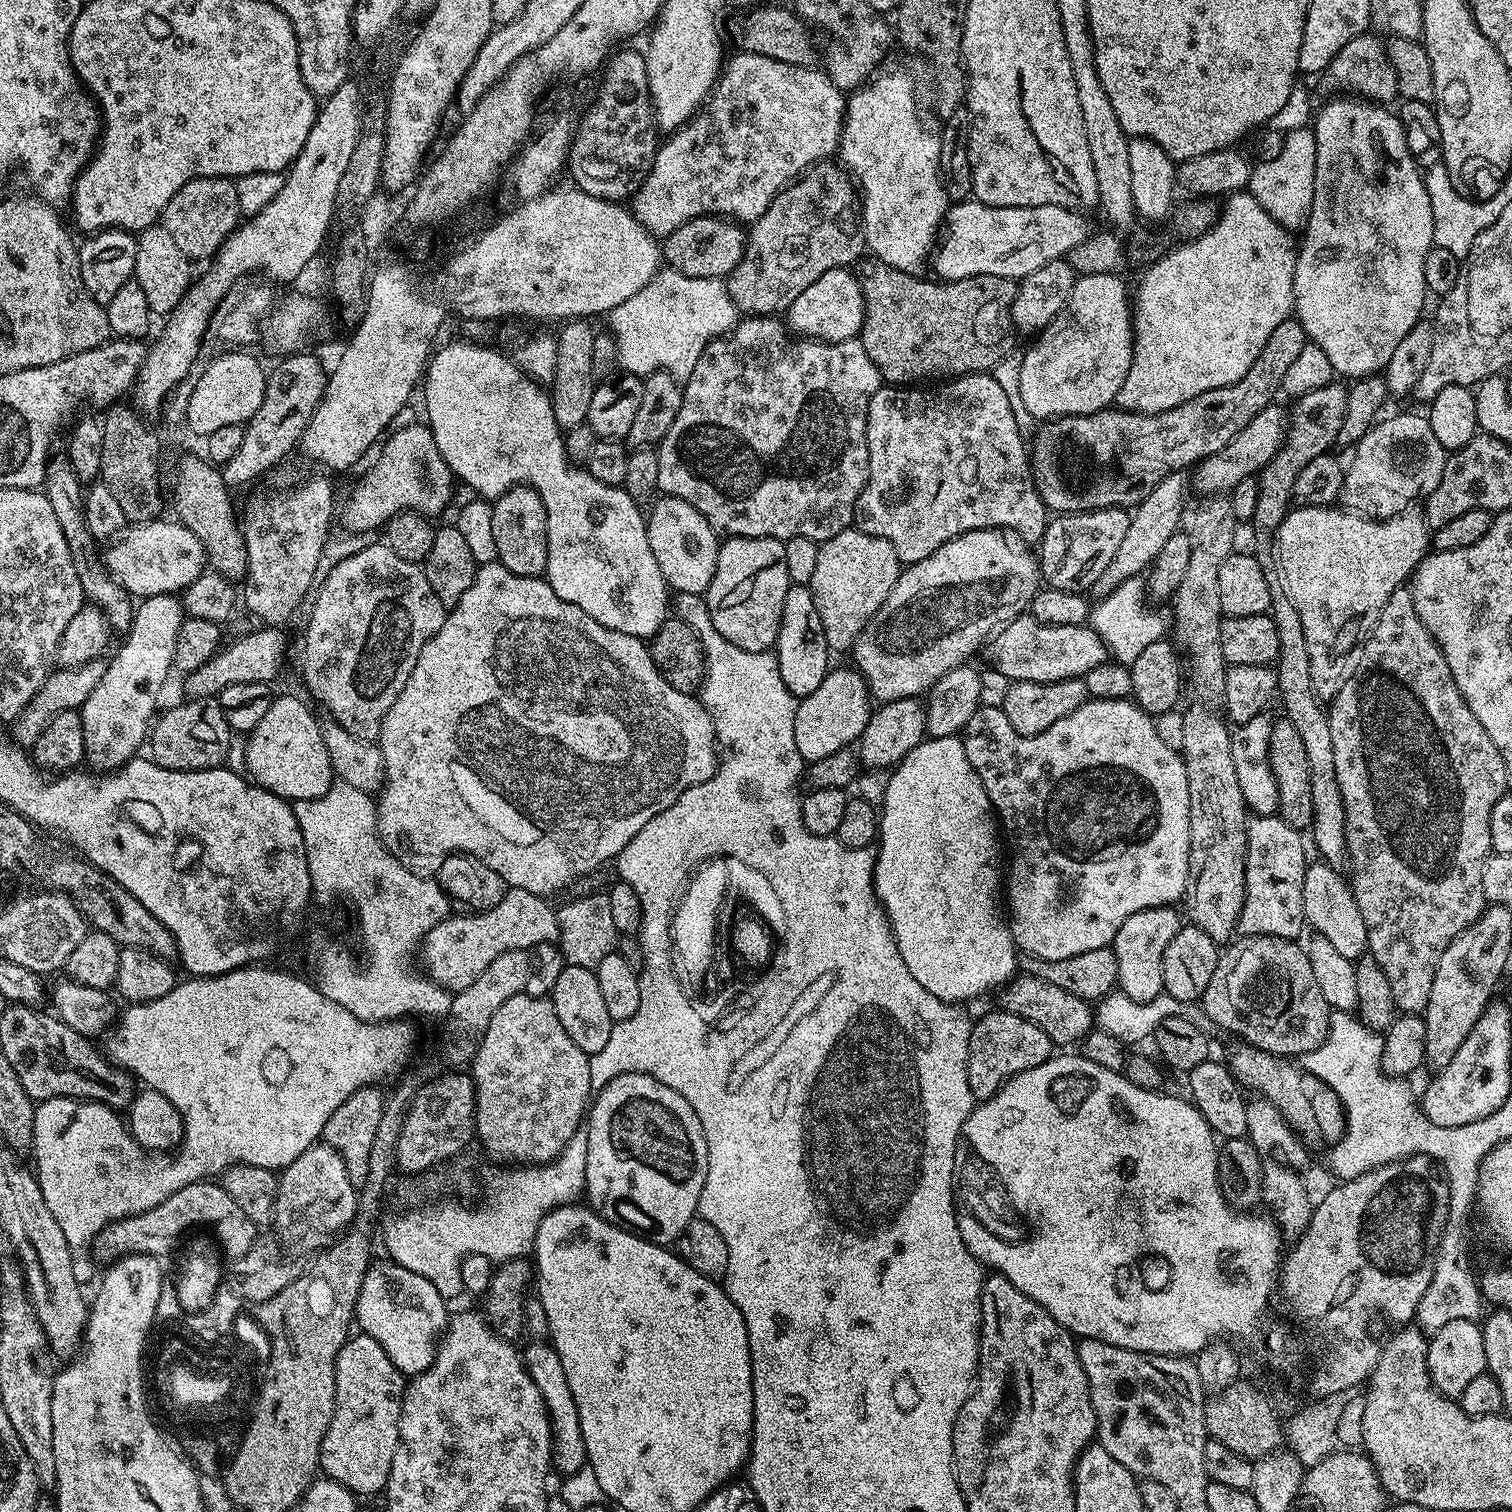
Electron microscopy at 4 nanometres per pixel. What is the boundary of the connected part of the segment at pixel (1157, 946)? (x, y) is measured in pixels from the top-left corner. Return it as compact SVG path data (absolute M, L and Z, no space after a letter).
M1175 907L1151 908L1138 910L1138 914L1130 914L1122 926L1118 926L1118 934L1111 942L1111 949L1118 958L1119 991L1128 995L1134 1002L1146 1003L1158 998L1164 992L1162 982L1162 954L1166 954L1166 946L1174 934L1182 926L1182 916L1176 913Z

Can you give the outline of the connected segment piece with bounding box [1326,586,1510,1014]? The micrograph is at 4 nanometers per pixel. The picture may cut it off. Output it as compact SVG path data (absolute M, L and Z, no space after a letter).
M1401 586L1394 590L1394 594L1390 594L1386 606L1382 606L1382 614L1378 614L1376 625L1364 637L1355 653L1354 667L1347 673L1338 694L1332 697L1326 711L1330 738L1334 741L1334 770L1338 774L1338 786L1342 790L1342 806L1346 814L1346 846L1350 872L1352 868L1350 883L1354 898L1358 902L1358 910L1362 910L1362 922L1366 922L1368 952L1386 973L1397 1009L1401 1013L1423 1014L1430 1002L1430 989L1434 987L1434 970L1438 970L1438 962L1442 954L1446 954L1446 946L1450 946L1450 942L1454 942L1454 938L1458 938L1462 930L1469 928L1484 913L1486 901L1482 894L1482 870L1493 853L1490 842L1490 814L1494 811L1495 804L1509 791L1510 773L1502 762L1502 754L1498 754L1498 746L1490 742L1490 734L1482 730L1482 722L1478 722L1470 706L1466 706L1466 698L1462 698L1454 682L1454 674L1450 674L1450 666L1446 666L1446 658L1438 642L1418 618L1418 610L1414 610L1411 587Z

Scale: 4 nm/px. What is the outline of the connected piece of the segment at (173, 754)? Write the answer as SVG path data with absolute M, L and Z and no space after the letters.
M201 697L190 698L186 702L169 712L161 711L155 717L150 728L150 759L158 766L179 772L221 767L227 761L234 733L226 722L226 714L219 699Z

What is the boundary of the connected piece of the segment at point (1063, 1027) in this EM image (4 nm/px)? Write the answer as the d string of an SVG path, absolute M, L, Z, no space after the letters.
M1017 975L999 989L998 995L1000 995L999 1007L1003 1011L1018 1014L1034 1022L1049 1036L1053 1045L1079 1045L1084 1035L1093 1031L1094 1012L1089 1001L1074 998L1074 994L1066 994L1066 990L1061 990L1059 986L1054 986L1051 982L1039 980L1036 976Z

